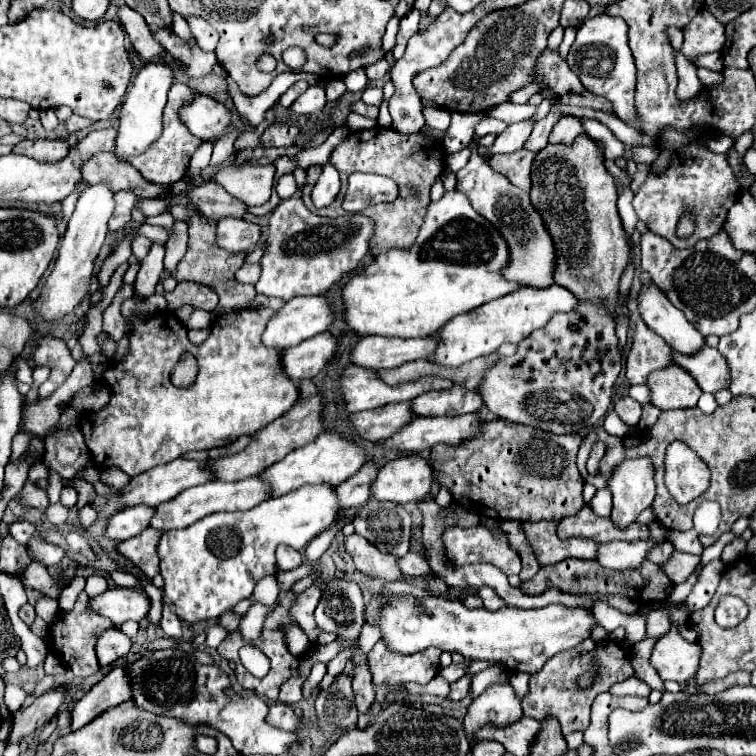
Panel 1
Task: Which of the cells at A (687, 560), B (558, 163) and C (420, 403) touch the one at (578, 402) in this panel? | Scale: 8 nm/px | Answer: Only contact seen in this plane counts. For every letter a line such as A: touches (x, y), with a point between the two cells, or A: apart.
A: apart
B: touches (599, 302)
C: touches (481, 396)

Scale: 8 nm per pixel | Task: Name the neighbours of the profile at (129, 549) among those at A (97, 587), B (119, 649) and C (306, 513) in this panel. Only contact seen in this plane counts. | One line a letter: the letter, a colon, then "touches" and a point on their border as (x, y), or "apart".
A: apart
B: apart
C: touches (157, 553)

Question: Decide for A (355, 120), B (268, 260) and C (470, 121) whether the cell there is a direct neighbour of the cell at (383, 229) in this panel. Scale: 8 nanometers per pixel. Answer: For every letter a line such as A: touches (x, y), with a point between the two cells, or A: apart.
A: touches (363, 130)
B: touches (372, 232)
C: touches (444, 147)

